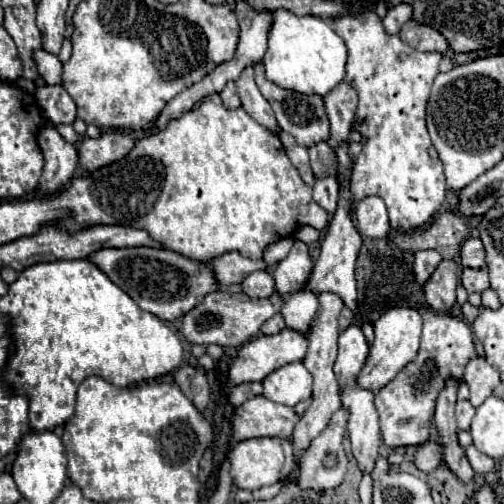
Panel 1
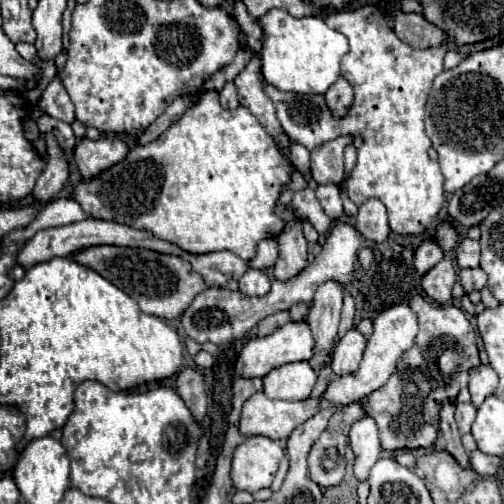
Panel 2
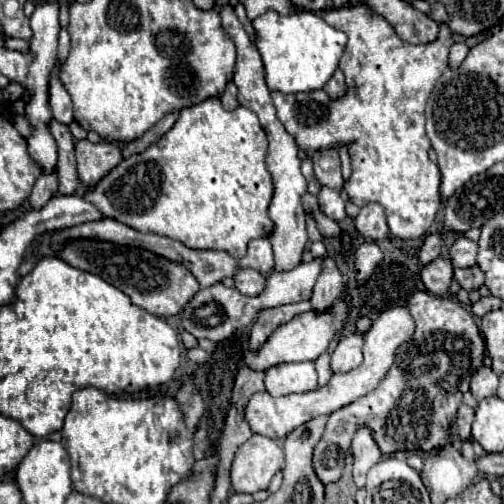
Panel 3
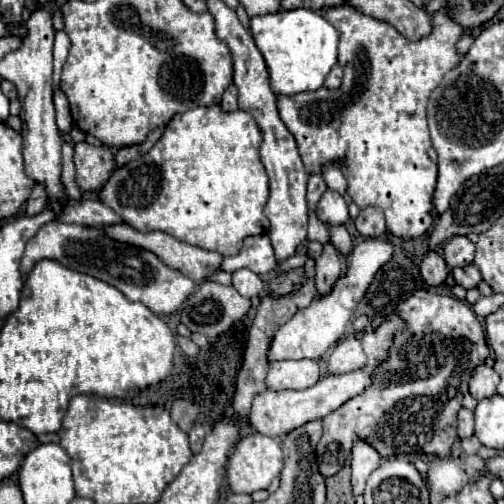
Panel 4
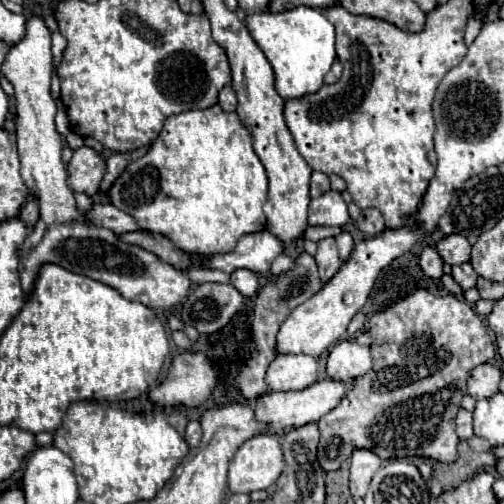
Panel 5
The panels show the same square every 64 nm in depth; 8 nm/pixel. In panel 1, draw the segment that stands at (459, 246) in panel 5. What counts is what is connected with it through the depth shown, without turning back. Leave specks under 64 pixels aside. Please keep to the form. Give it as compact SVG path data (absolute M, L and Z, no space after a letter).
M468 238L460 248L460 258L462 258L462 266L486 270L486 252L480 238Z

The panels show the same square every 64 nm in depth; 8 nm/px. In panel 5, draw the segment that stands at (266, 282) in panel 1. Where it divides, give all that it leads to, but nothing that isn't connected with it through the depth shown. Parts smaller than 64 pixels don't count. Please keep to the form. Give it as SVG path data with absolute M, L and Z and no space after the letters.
M236 270L236 272L232 274L230 282L232 282L234 288L236 288L242 296L246 296L246 298L256 296L258 290L260 290L258 276L256 276L254 272L250 272L250 270Z

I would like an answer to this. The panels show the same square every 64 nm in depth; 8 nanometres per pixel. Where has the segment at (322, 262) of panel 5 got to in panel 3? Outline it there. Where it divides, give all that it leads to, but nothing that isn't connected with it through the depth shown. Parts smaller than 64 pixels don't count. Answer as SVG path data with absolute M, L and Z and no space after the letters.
M326 256L324 270L322 270L322 274L314 286L314 294L310 298L312 310L314 312L326 312L328 308L332 308L342 296L342 288L344 288L342 274L340 274L336 262L330 256Z

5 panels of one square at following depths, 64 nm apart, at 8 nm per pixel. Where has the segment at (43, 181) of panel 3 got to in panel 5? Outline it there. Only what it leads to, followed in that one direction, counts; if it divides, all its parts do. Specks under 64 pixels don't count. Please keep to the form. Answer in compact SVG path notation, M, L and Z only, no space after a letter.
M30 196L28 202L26 202L26 206L24 206L22 212L20 212L20 220L26 222L26 224L36 224L38 218L40 218L40 206L38 206L38 200L36 200L34 196Z

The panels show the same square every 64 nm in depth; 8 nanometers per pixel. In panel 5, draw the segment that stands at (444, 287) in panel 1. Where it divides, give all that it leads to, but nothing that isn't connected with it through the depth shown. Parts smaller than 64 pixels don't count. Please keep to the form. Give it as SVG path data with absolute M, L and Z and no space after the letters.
M424 248L420 254L420 268L428 278L440 280L444 274L444 262L434 248Z

